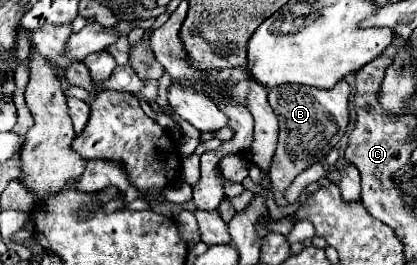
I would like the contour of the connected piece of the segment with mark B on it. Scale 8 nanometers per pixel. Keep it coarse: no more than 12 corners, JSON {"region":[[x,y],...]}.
{"region":[[350,85],[268,89],[280,121],[272,191],[344,137]]}

